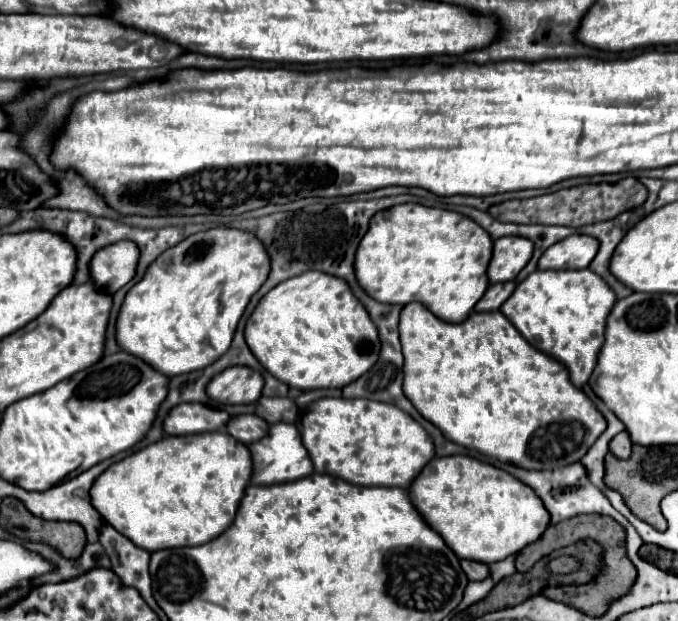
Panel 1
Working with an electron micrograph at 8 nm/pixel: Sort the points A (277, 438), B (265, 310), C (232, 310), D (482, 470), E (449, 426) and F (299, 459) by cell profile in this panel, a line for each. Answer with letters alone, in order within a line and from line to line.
A F
B
C
D
E

